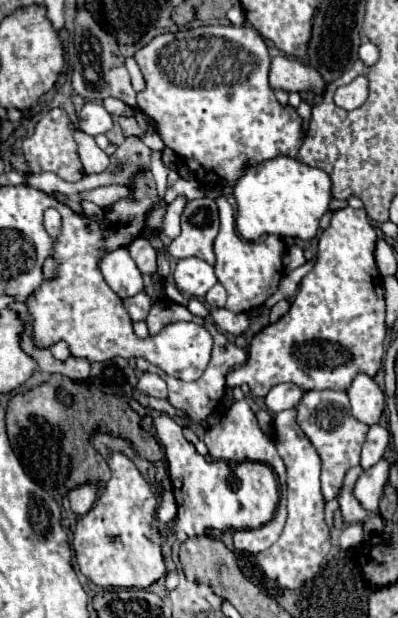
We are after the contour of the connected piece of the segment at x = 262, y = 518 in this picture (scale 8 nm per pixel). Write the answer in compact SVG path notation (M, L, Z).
M160 414L156 420L156 432L166 452L168 472L174 486L178 504L178 522L172 530L186 536L200 536L206 528L216 530L246 530L266 524L278 504L278 484L274 472L262 462L246 462L246 478L234 478L232 466L224 460L206 462L196 448L184 438L182 426L176 424L168 414Z

